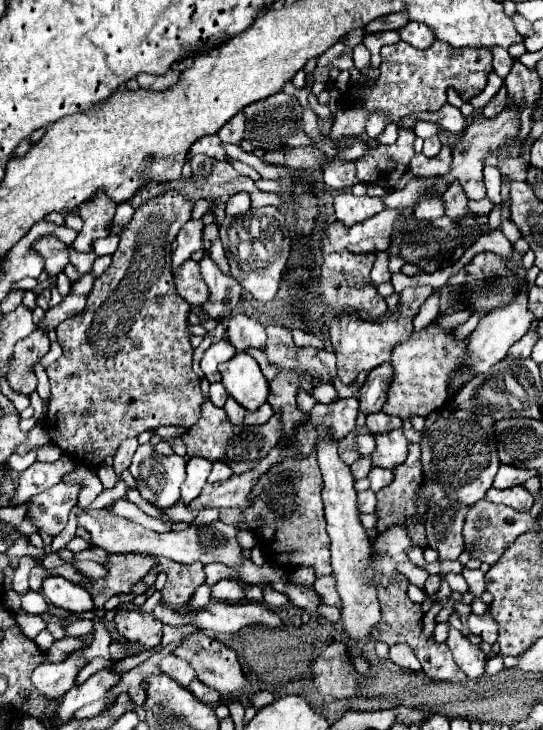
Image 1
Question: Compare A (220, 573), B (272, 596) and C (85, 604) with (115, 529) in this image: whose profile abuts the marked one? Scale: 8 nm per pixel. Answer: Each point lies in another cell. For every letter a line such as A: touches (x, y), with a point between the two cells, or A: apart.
A: touches (226, 565)
B: touches (277, 591)
C: apart

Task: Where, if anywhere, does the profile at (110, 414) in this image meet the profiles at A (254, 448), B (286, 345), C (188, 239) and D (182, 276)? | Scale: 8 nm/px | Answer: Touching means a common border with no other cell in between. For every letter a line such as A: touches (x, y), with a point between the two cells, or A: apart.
A: touches (199, 415)
B: apart
C: touches (181, 227)
D: touches (179, 294)

